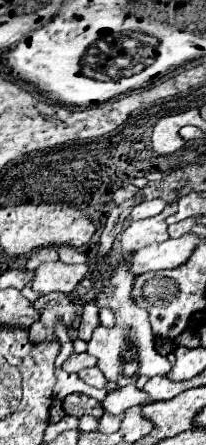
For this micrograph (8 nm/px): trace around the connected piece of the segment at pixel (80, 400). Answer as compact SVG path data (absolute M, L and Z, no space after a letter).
M73 393L73 395L67 395L63 399L63 411L67 415L73 415L73 417L83 417L83 415L93 415L93 417L101 417L105 413L103 405L97 401L97 399L91 399L87 395L81 395L81 393Z

